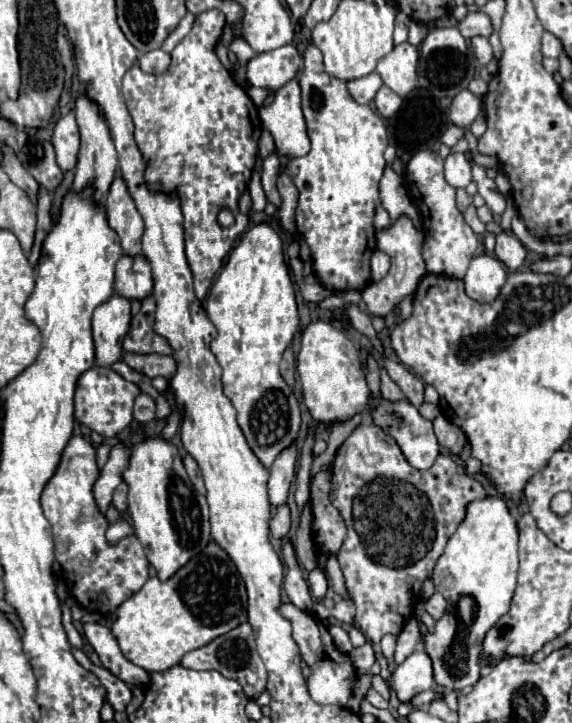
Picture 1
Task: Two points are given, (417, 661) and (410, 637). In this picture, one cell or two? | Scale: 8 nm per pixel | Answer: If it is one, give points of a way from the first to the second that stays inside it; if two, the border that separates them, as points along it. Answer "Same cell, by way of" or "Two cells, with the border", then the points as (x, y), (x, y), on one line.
Two cells, with the border (395, 665), (402, 664), (412, 652), (415, 652), (420, 647)

